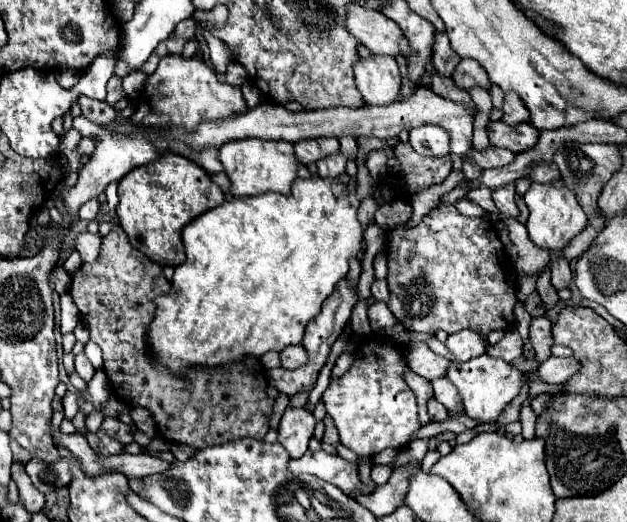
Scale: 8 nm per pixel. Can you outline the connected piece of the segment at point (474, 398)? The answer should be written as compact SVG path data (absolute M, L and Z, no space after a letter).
M482 354L462 364L450 364L446 376L460 390L466 414L478 422L494 422L500 416L500 412L520 394L522 388L522 372L514 368L510 362L502 358L492 358L488 354Z

